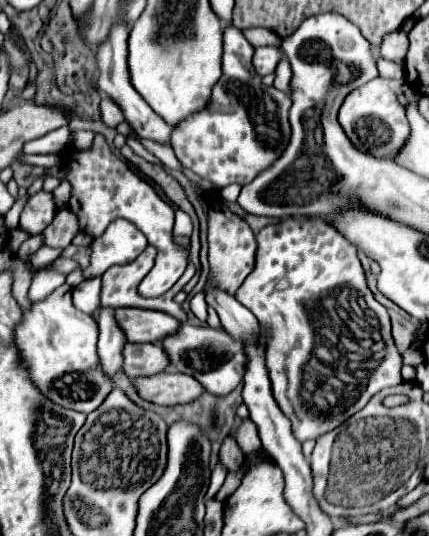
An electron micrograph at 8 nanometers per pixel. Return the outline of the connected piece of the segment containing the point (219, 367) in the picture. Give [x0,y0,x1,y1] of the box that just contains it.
[162,323,246,395]

